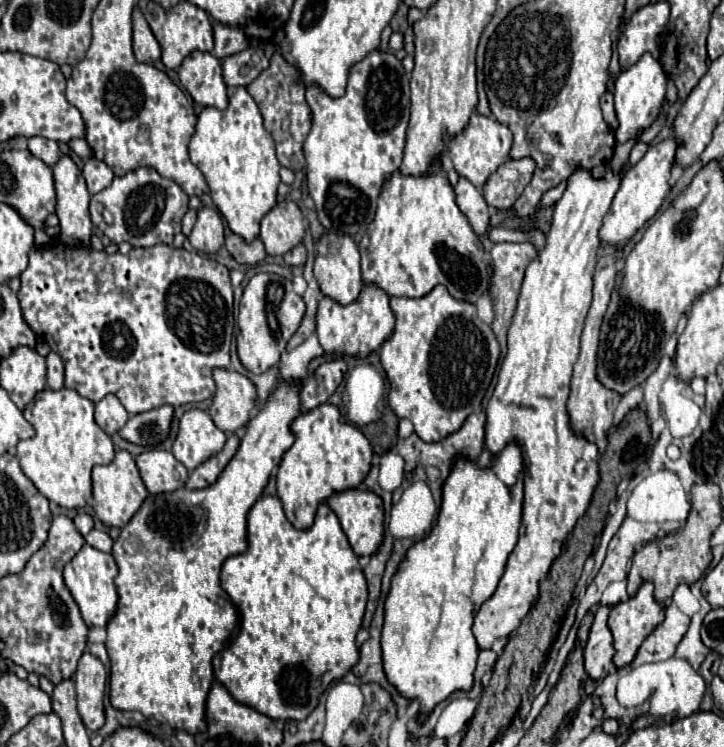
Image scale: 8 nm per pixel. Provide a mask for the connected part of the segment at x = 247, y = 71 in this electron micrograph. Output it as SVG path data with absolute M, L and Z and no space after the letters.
M251 39L249 49L223 59L223 79L227 87L247 87L253 79L257 79L257 75L261 75L261 71L269 67L269 59L257 45L259 43Z

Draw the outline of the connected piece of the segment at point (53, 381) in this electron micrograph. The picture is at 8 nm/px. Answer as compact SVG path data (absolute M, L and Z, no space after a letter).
M51 351L47 355L47 385L51 391L59 391L63 389L63 381L65 381L63 359L55 351Z

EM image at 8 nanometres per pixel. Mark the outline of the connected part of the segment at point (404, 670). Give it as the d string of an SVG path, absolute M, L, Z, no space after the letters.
M517 441L489 459L489 465L457 459L443 483L443 503L431 533L413 543L385 601L381 635L389 683L409 701L419 701L419 723L455 691L471 691L477 665L473 617L497 589L507 557L519 539L523 499L523 457Z

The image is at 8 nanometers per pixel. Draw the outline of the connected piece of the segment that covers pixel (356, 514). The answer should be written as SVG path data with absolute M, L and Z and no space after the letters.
M349 489L343 493L335 493L329 497L327 505L335 511L335 515L339 517L339 523L351 543L351 549L355 551L357 557L363 555L373 555L379 551L381 543L383 543L383 535L385 535L385 527L383 527L383 501L381 497L377 497L371 491L361 491L361 489Z

